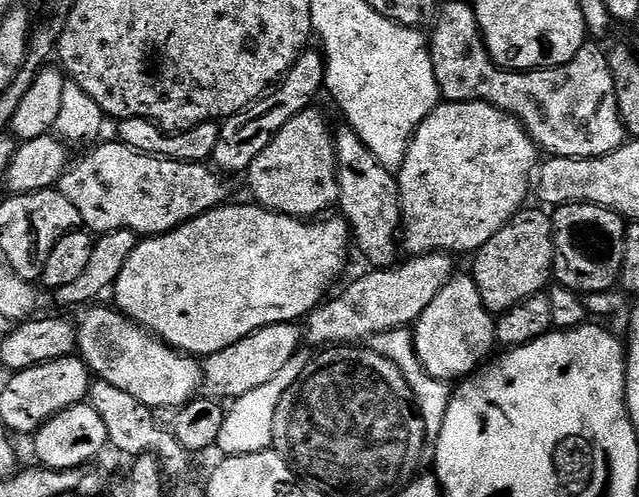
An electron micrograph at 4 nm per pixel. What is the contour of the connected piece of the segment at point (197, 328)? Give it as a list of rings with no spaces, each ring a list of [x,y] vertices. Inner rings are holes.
[[[227,202],[220,207],[210,208],[205,214],[193,217],[189,223],[182,224],[179,228],[174,228],[163,236],[140,239],[137,250],[133,250],[133,254],[129,254],[129,262],[125,262],[121,274],[115,279],[113,289],[113,295],[115,295],[114,307],[133,323],[147,329],[169,347],[194,358],[206,358],[217,354],[221,350],[233,346],[233,342],[241,342],[241,338],[245,338],[265,326],[294,324],[310,316],[311,311],[324,303],[325,297],[332,291],[330,288],[334,286],[335,279],[342,274],[343,267],[347,264],[347,247],[350,249],[353,244],[351,230],[347,227],[347,221],[342,218],[336,218],[336,220],[315,218],[310,220],[297,216],[286,216],[280,212],[271,212],[267,208],[260,208],[254,202],[246,202],[247,204],[231,203]]]

